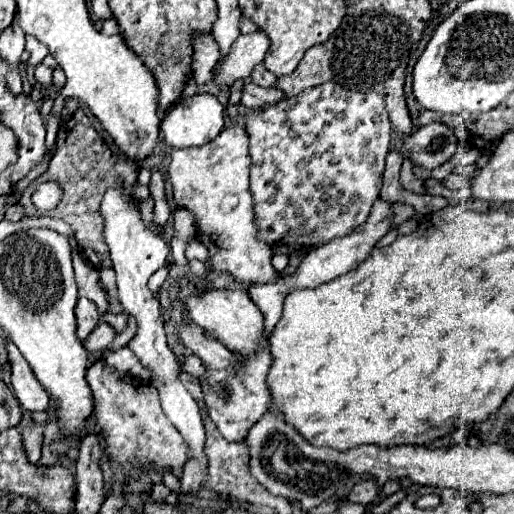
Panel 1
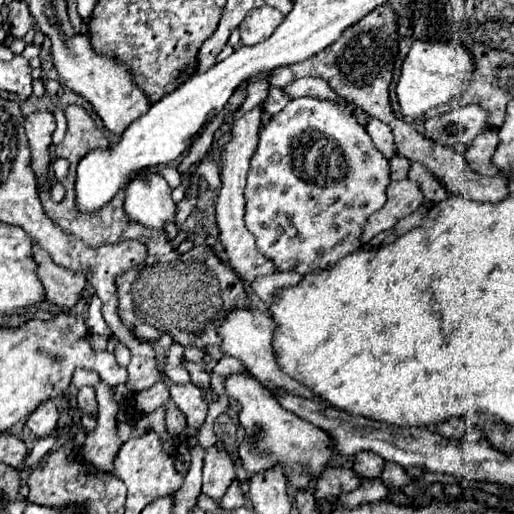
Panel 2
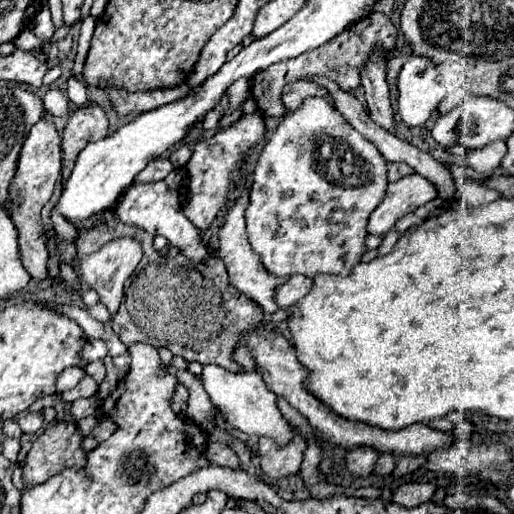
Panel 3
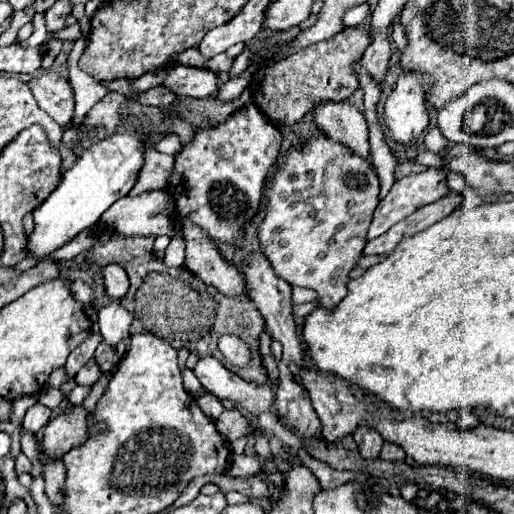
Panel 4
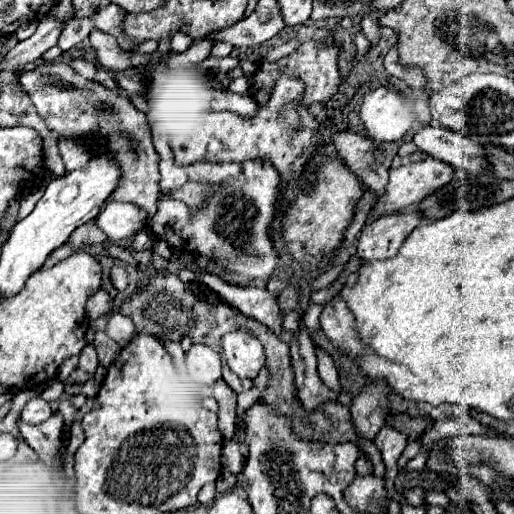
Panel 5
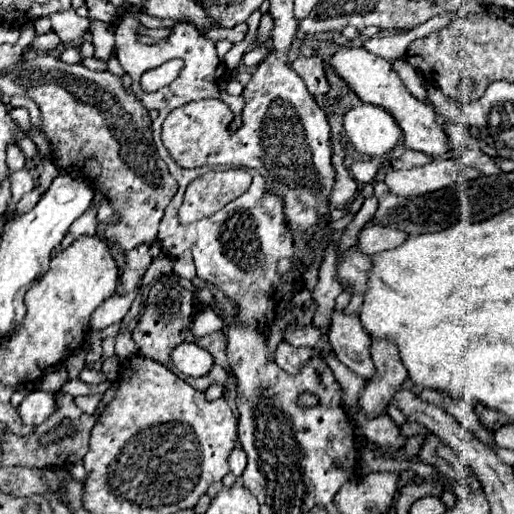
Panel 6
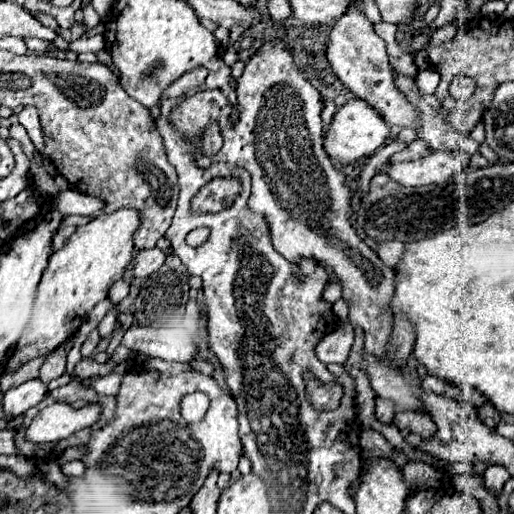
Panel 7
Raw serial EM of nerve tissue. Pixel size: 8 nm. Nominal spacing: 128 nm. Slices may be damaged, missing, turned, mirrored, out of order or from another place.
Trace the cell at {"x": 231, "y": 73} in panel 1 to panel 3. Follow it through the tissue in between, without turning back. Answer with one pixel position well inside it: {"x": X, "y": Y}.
{"x": 275, "y": 15}

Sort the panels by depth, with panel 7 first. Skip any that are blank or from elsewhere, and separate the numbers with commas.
7, 6, 5, 4, 3, 2, 1

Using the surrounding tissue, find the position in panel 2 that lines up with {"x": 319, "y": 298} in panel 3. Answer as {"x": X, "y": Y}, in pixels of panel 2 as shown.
{"x": 320, "y": 301}

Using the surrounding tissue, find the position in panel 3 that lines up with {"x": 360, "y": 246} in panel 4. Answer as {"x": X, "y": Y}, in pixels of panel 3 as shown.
{"x": 360, "y": 238}

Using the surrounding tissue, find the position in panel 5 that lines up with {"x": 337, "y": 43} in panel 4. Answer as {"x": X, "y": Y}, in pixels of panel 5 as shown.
{"x": 333, "y": 44}

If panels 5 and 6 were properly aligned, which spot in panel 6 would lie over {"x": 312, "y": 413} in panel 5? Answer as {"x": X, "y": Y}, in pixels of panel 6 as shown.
{"x": 308, "y": 413}

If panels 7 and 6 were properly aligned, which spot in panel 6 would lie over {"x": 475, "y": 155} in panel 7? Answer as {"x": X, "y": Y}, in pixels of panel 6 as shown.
{"x": 476, "y": 159}

